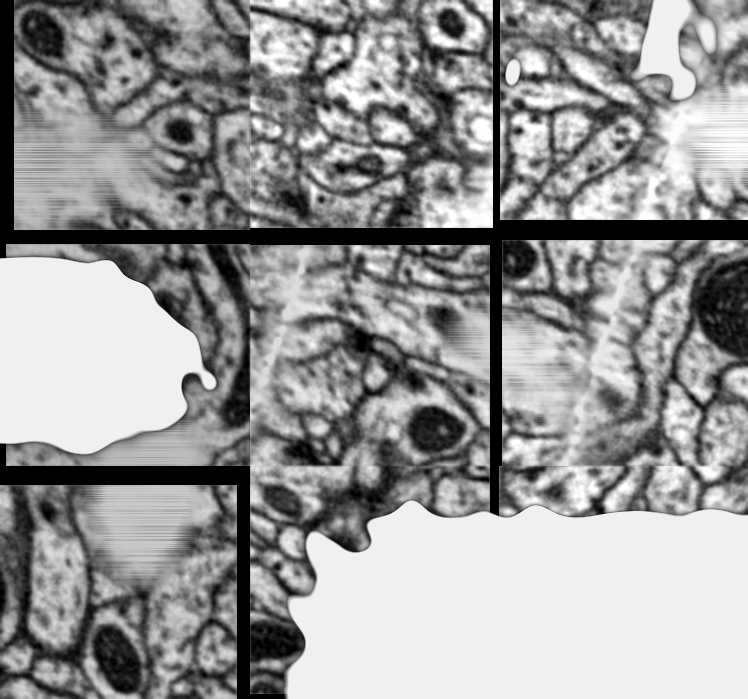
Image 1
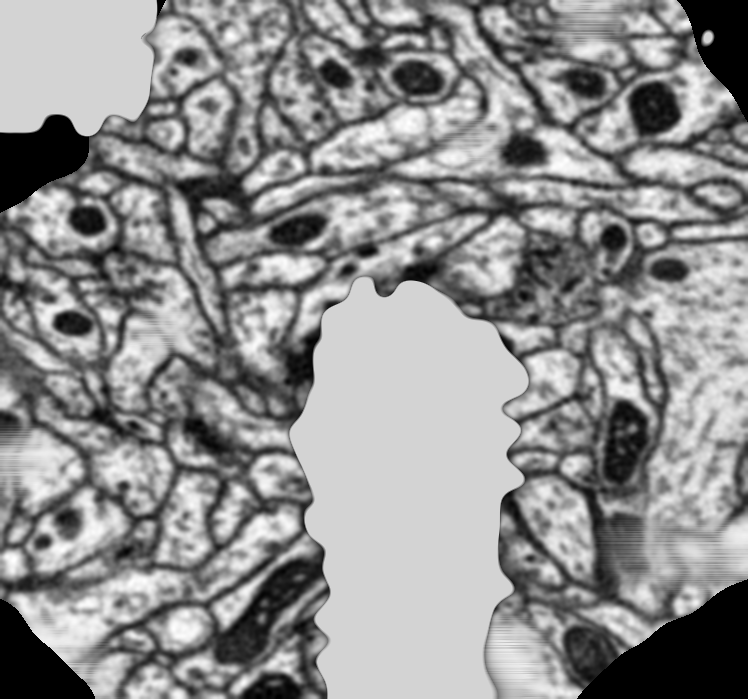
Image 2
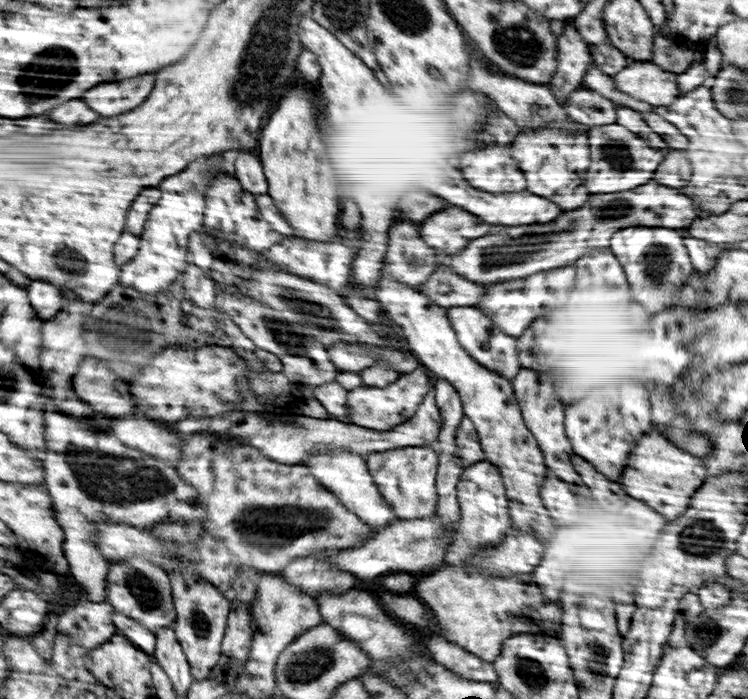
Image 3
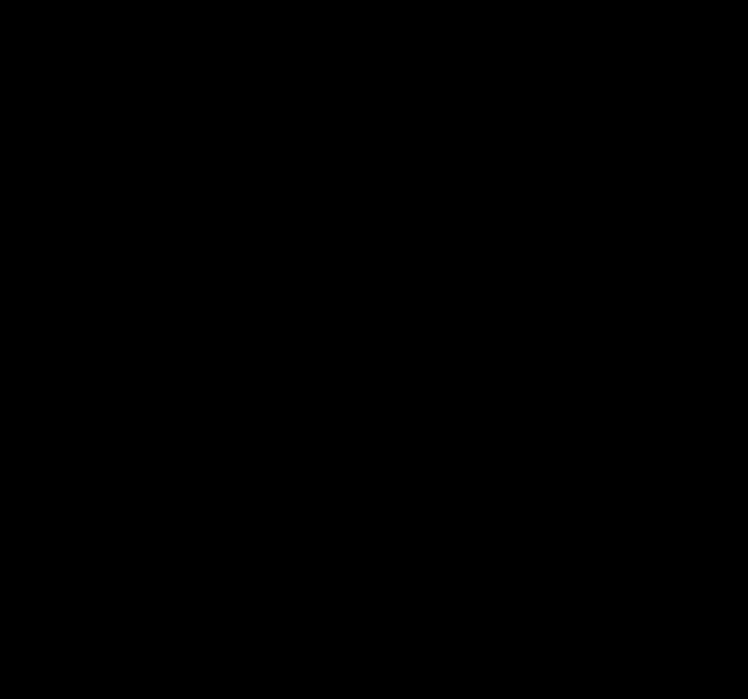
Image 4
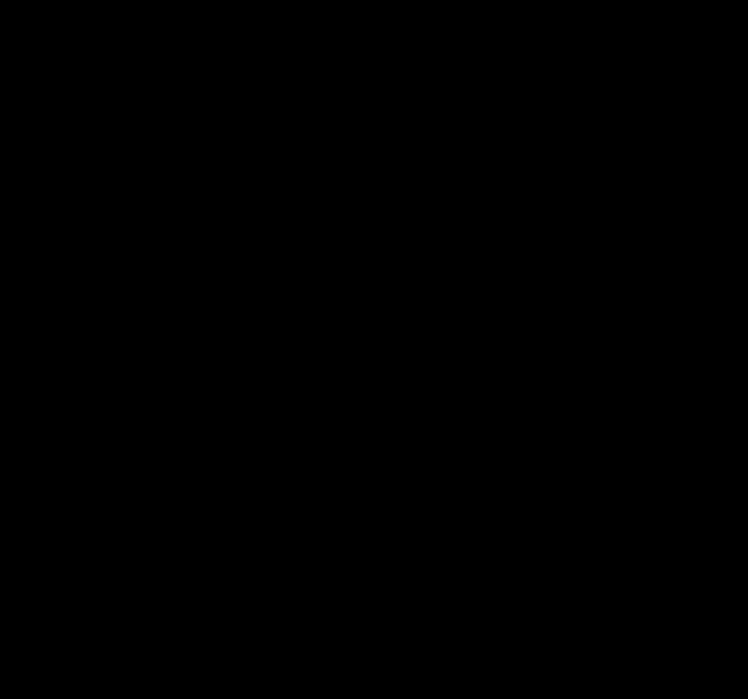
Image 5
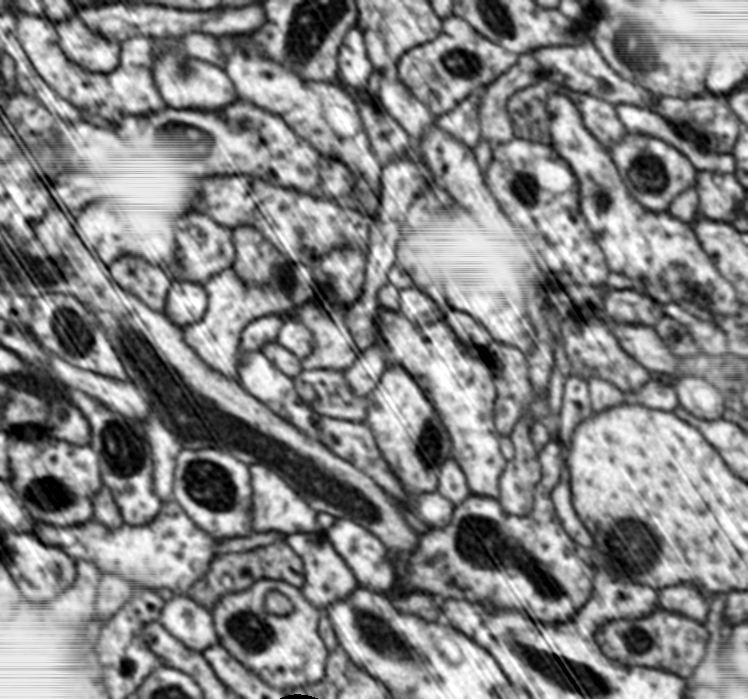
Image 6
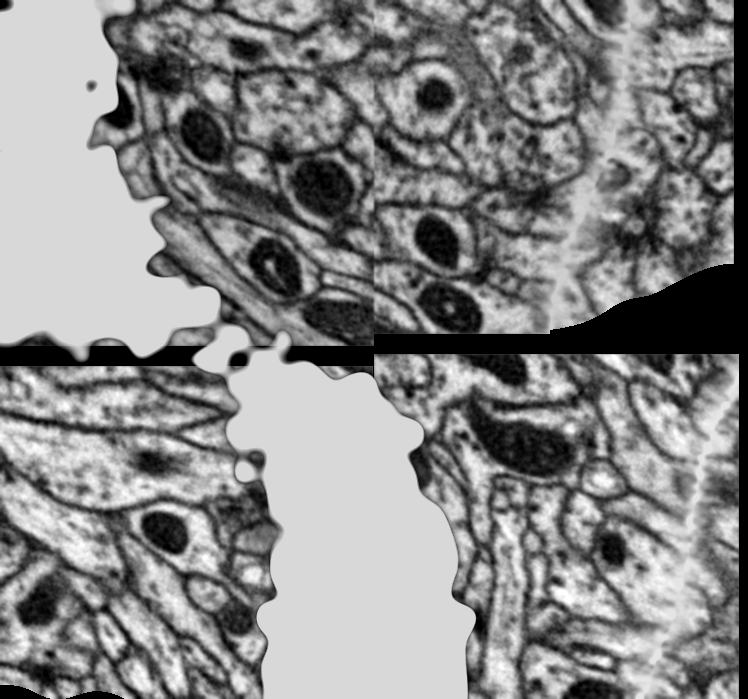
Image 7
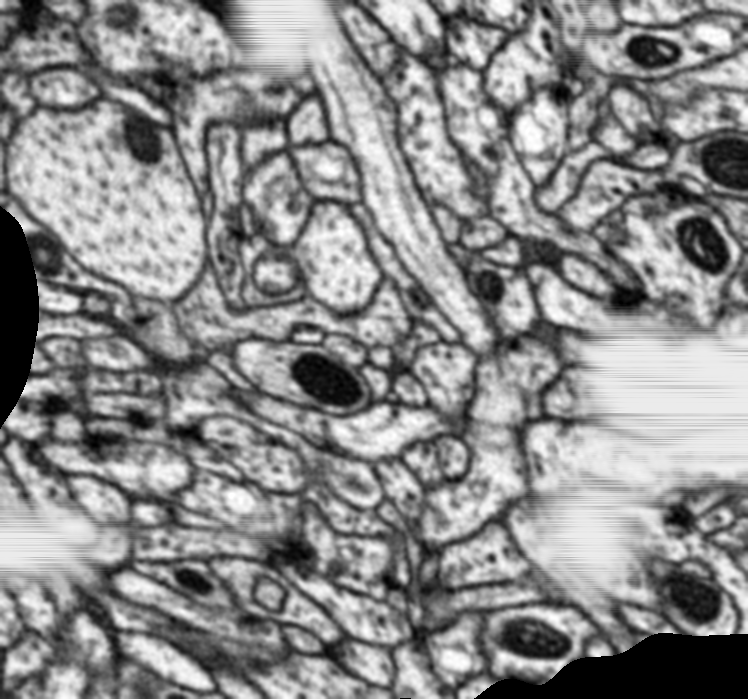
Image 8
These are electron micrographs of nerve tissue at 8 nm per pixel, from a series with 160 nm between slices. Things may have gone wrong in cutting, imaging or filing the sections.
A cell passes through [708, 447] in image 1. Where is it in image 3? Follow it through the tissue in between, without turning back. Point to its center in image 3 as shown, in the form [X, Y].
[719, 184]

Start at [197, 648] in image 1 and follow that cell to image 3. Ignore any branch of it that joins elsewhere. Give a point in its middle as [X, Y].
[488, 168]

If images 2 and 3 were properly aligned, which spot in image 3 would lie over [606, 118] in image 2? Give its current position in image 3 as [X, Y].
[9, 458]

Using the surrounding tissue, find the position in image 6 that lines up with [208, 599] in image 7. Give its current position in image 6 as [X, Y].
[146, 6]

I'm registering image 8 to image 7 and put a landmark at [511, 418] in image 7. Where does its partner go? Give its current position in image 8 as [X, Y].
[232, 63]

